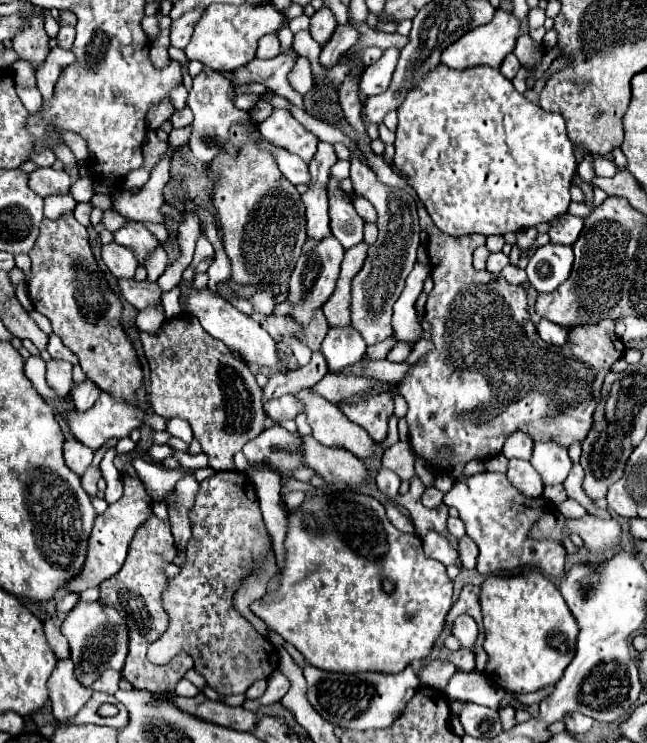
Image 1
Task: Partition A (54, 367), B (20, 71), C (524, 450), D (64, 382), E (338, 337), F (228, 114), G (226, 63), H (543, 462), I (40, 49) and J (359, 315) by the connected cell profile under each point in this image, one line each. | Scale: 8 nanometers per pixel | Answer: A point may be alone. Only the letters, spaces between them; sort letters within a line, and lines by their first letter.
A D
B
C
E
F
G
H
I
J

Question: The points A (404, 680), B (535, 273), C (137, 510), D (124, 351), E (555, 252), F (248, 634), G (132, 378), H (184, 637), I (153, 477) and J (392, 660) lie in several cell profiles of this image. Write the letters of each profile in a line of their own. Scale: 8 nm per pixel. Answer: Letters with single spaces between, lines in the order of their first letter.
A
B E
C
D G
F H
I
J

